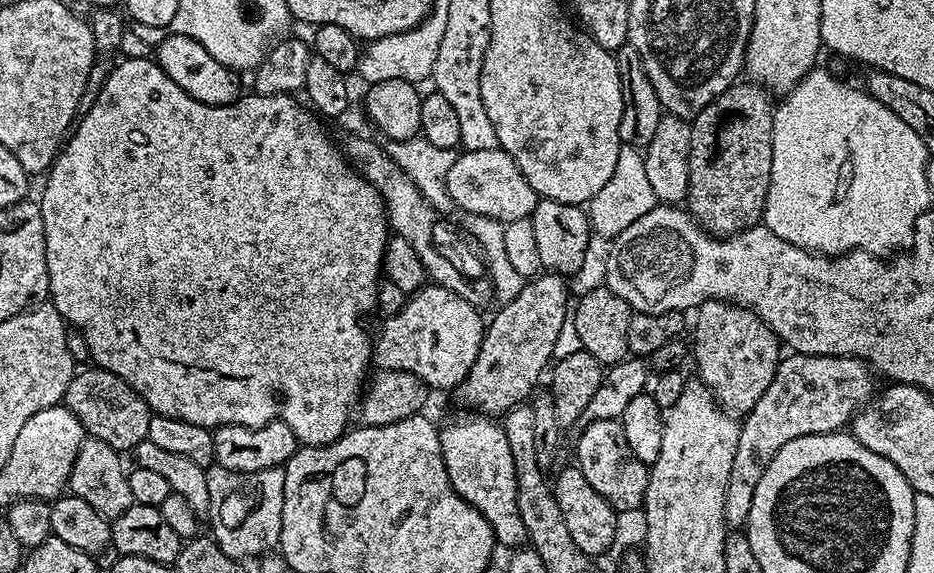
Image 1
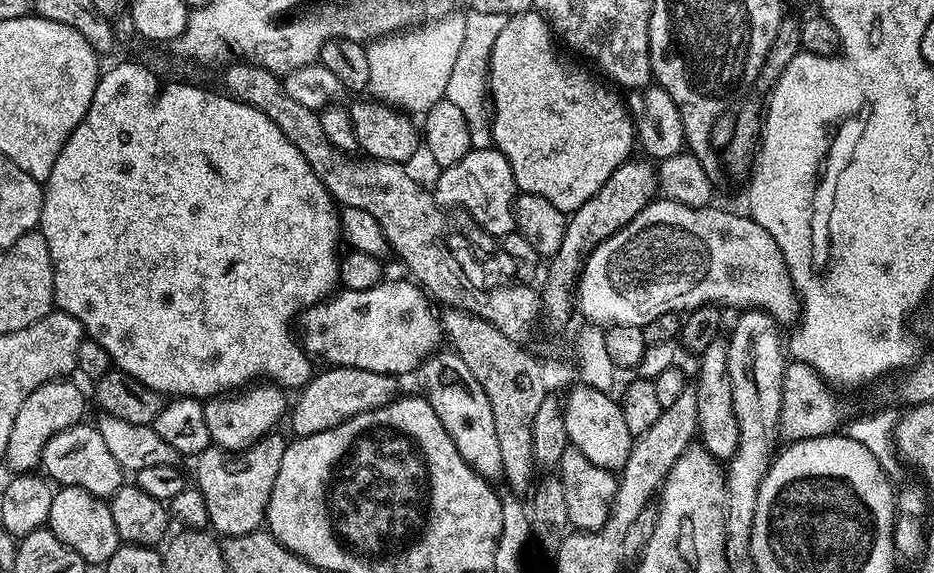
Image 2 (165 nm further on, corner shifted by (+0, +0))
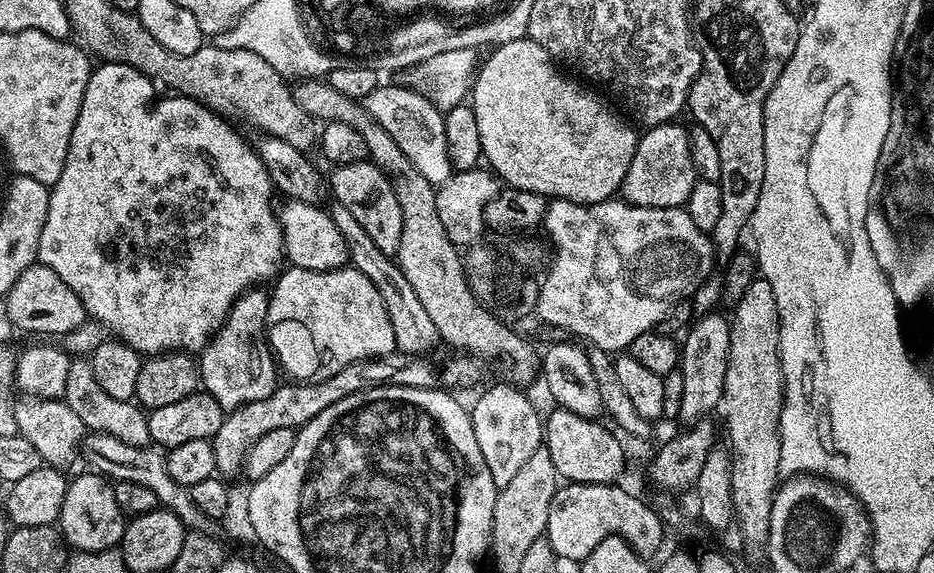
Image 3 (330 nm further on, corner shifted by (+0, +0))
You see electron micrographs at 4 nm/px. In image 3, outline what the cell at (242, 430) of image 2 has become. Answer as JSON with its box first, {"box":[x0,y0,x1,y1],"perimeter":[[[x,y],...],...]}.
{"box":[198,290,278,413],"perimeter":[[[249,290],[232,303],[232,310],[224,319],[223,326],[216,332],[216,335],[209,340],[198,356],[198,380],[203,391],[209,392],[222,406],[225,413],[233,412],[235,408],[246,406],[250,402],[259,402],[262,398],[270,398],[270,394],[278,387],[276,372],[278,364],[274,359],[274,353],[268,343],[268,330],[266,321],[268,318],[268,302],[270,296],[264,290]]]}

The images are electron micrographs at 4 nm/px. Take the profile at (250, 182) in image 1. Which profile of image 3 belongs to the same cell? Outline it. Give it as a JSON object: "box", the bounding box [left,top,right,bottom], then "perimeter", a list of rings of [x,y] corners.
{"box":[36,62,286,358],"perimeter":[[[104,62],[93,67],[92,77],[86,82],[82,110],[78,110],[78,122],[74,122],[74,134],[70,134],[70,150],[66,154],[66,166],[62,166],[62,178],[51,185],[48,194],[46,226],[42,226],[42,238],[38,238],[36,251],[39,263],[54,270],[54,274],[58,274],[58,278],[78,294],[85,313],[91,319],[104,325],[115,339],[129,344],[134,351],[148,358],[165,352],[199,353],[223,326],[224,319],[232,310],[232,303],[243,292],[275,281],[286,260],[284,231],[280,229],[277,209],[272,209],[272,179],[268,176],[268,168],[260,161],[259,151],[253,145],[251,148],[224,121],[227,119],[221,113],[179,94],[168,94],[165,100],[156,100],[156,88],[149,76],[129,64]]]}

